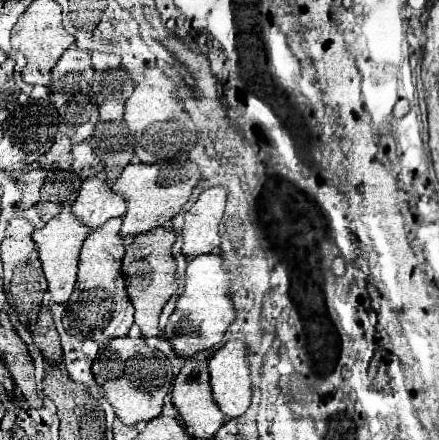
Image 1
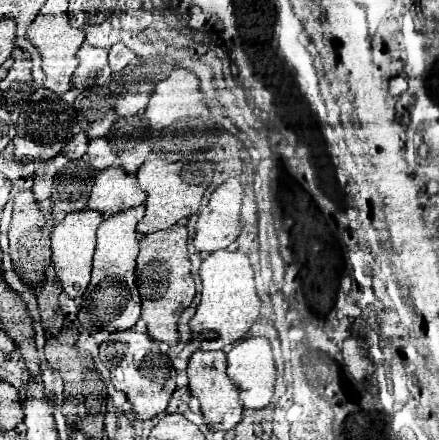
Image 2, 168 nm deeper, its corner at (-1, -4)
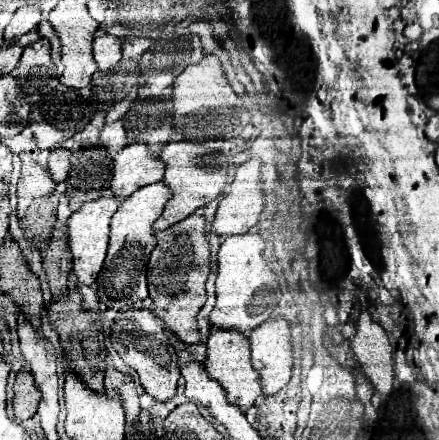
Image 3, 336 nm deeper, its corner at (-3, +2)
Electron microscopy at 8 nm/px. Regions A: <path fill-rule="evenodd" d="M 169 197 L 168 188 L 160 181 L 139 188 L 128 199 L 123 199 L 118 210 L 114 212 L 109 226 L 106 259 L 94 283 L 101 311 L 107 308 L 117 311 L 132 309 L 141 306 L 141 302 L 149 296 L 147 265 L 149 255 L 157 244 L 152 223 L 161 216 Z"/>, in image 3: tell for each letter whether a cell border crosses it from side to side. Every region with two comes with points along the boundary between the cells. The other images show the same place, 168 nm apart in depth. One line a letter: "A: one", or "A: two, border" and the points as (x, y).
A: one

